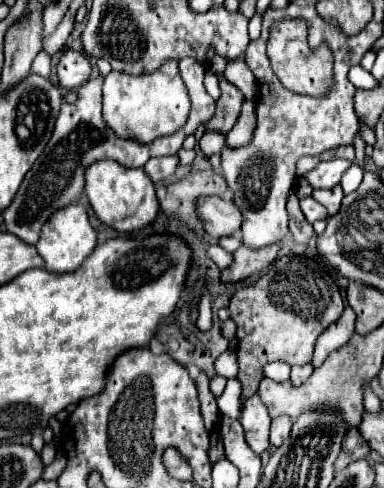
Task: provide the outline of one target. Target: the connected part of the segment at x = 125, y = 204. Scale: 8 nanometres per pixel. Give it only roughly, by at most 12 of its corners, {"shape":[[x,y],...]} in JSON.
{"shape":[[114,159],[86,167],[84,193],[116,231],[156,219],[154,183]]}

